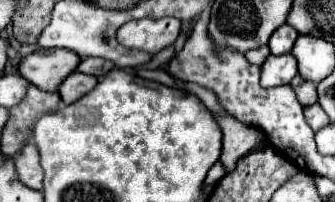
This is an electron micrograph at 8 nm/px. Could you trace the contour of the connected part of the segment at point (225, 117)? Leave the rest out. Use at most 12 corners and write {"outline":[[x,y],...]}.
{"outline":[[185,82],[222,127],[226,172],[264,147],[264,135],[228,115],[214,91]]}

